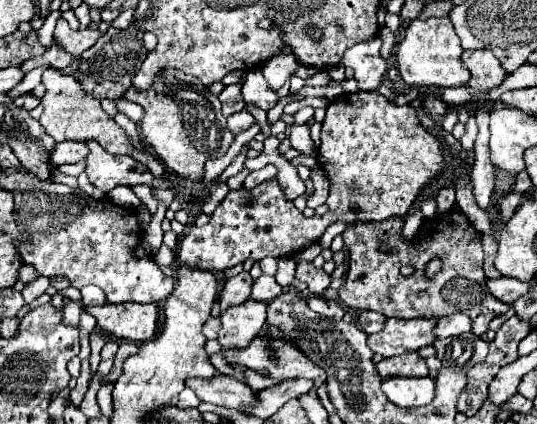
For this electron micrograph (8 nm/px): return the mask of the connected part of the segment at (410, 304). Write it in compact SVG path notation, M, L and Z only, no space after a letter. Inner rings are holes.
M460 209L440 215L438 221L424 221L412 241L402 239L402 225L404 219L398 217L378 223L354 223L342 233L344 247L350 253L350 265L346 283L340 287L340 299L350 309L378 311L396 319L440 319L444 315L464 313L472 319L472 333L478 337L484 335L488 331L488 323L496 315L508 311L510 305L498 301L486 291L480 233L470 225ZM432 259L440 259L442 269L428 279L424 267ZM402 265L414 265L416 273L412 277L402 277Z

